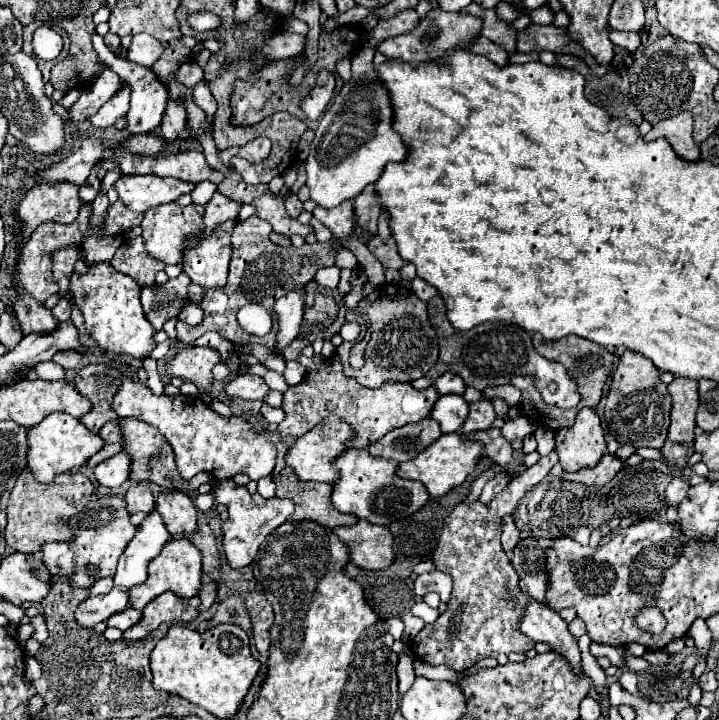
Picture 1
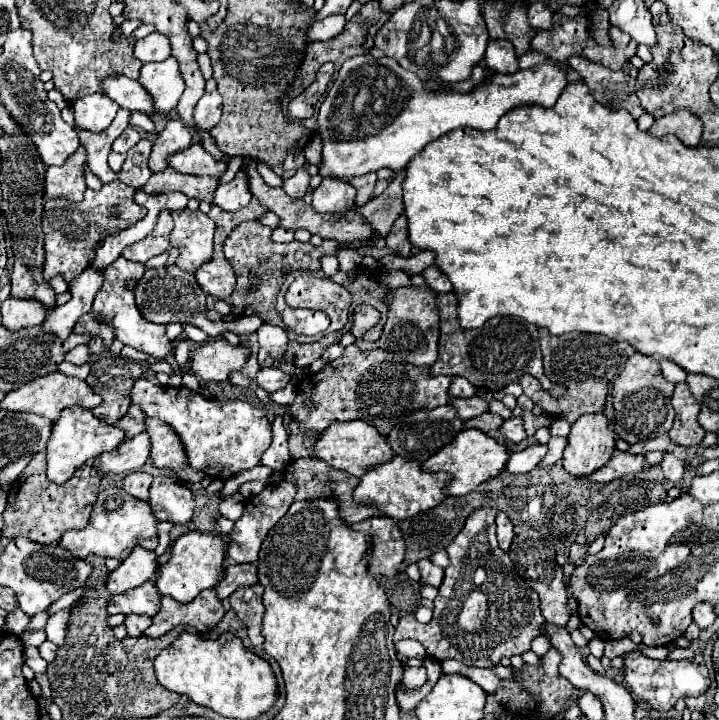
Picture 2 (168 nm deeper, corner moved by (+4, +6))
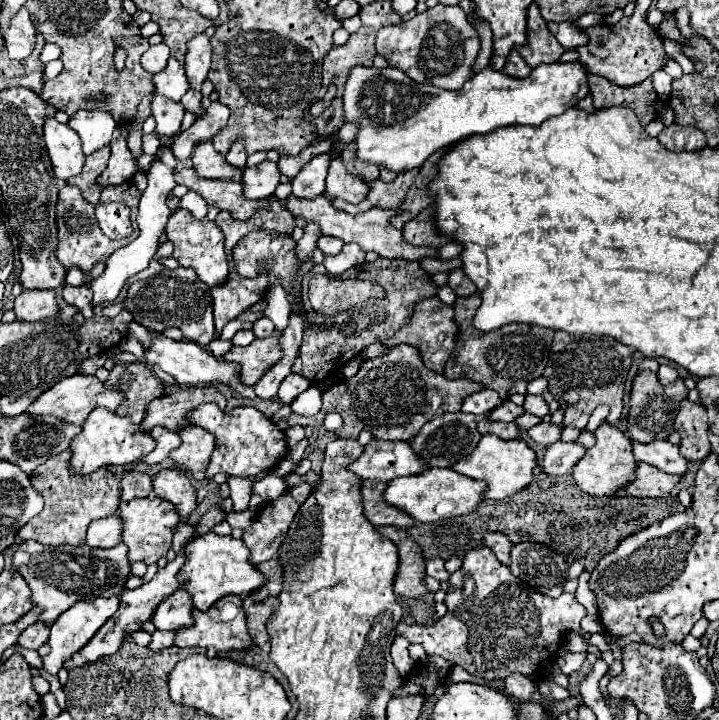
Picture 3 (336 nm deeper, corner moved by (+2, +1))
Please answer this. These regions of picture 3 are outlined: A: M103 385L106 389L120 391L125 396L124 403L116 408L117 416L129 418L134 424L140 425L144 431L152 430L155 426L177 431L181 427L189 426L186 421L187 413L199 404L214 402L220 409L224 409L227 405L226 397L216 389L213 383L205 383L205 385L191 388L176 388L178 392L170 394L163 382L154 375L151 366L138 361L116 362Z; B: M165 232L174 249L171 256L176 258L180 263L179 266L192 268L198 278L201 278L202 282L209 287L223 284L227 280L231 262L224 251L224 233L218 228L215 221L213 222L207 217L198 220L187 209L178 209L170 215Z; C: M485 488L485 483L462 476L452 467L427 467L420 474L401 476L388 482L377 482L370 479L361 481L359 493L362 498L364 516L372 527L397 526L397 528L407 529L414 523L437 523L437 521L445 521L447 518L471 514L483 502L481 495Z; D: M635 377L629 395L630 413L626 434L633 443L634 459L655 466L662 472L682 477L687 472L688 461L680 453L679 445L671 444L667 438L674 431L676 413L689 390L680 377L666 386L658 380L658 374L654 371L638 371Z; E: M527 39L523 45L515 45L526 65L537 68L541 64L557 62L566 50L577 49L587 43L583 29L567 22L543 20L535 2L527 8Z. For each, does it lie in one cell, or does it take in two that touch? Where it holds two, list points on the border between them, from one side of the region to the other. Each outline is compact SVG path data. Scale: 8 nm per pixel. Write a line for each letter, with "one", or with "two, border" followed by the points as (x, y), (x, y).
A: two, border (167, 391), (161, 396), (154, 398), (145, 407), (140, 424)
B: one
C: two, border (387, 482), (381, 492), (382, 500), (387, 505), (392, 505), (407, 513), (415, 522)
D: two, border (667, 439), (649, 441), (632, 442)
E: two, border (547, 21), (545, 23), (547, 29), (566, 49)

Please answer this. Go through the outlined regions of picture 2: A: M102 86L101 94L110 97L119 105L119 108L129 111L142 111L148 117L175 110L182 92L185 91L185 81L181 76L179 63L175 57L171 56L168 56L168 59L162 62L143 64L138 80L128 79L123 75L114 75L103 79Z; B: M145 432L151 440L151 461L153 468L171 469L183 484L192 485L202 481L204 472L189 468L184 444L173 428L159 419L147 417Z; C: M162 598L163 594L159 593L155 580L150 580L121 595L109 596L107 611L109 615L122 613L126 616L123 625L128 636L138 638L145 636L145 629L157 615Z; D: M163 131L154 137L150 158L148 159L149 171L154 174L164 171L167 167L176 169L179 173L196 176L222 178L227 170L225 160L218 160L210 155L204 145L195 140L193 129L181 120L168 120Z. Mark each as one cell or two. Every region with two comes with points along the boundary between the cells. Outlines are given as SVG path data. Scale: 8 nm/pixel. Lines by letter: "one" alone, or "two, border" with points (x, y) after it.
A: two, border (136, 80), (151, 97), (155, 113)
B: one
C: two, border (125, 615), (139, 613), (146, 614), (151, 618)
D: two, border (195, 140), (187, 147), (172, 154), (167, 159), (169, 166)

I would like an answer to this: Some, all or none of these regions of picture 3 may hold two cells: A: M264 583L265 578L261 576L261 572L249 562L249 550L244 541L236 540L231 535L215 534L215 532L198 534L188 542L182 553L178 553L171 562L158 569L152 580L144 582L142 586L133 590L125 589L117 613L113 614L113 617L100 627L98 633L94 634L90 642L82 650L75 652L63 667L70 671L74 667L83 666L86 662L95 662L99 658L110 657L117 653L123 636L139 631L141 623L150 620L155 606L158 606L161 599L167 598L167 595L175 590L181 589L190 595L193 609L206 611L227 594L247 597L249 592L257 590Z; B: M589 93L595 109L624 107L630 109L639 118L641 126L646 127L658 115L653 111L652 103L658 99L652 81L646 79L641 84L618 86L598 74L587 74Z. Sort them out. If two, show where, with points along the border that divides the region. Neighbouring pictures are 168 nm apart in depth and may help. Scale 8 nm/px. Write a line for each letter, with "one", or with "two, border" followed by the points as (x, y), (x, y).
A: two, border (183, 552), (184, 560), (176, 574), (176, 579), (181, 588)
B: one

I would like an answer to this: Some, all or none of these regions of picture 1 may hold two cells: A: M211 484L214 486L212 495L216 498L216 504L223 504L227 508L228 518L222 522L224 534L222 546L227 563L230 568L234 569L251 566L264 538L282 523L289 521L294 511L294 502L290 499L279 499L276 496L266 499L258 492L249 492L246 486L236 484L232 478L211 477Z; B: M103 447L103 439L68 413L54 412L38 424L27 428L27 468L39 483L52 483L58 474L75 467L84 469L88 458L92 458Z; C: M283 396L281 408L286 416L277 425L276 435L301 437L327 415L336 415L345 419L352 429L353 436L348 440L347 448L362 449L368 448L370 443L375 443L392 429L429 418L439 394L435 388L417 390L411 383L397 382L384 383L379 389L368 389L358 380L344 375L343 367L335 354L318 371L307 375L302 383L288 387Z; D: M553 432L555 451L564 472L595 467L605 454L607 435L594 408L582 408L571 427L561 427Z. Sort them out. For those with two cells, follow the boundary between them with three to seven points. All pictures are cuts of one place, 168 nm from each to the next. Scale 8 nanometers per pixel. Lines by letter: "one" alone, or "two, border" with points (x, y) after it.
A: one
B: one
C: one
D: one

